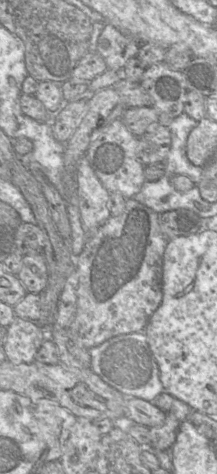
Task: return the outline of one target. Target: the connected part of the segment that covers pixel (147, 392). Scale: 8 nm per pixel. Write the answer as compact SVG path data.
M144 332L112 337L102 344L89 349L89 354L91 356L91 370L125 397L136 397L153 402L165 413L173 414L179 422L189 418L193 409L184 401L168 392L164 392L160 370L151 353Z

